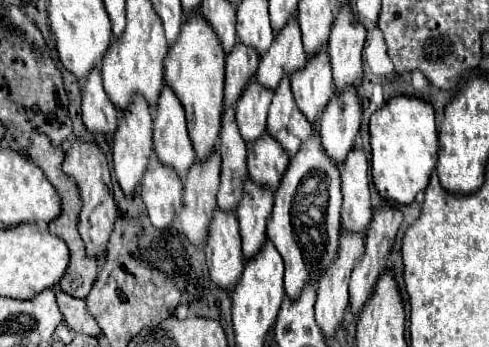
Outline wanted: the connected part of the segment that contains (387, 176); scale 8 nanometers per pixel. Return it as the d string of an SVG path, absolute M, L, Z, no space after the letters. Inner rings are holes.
M393 96L373 112L369 134L373 152L371 172L381 198L393 204L411 204L417 192L427 188L429 174L437 164L439 142L433 104L417 96Z

